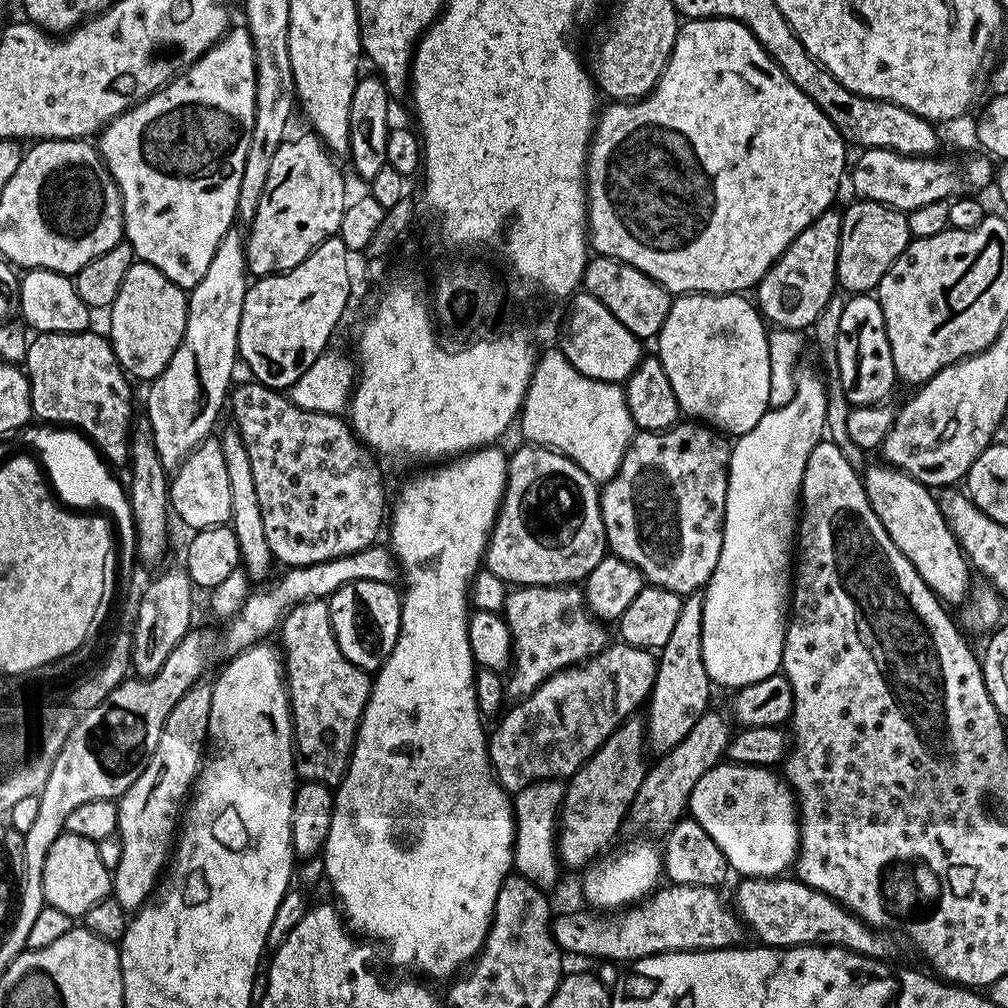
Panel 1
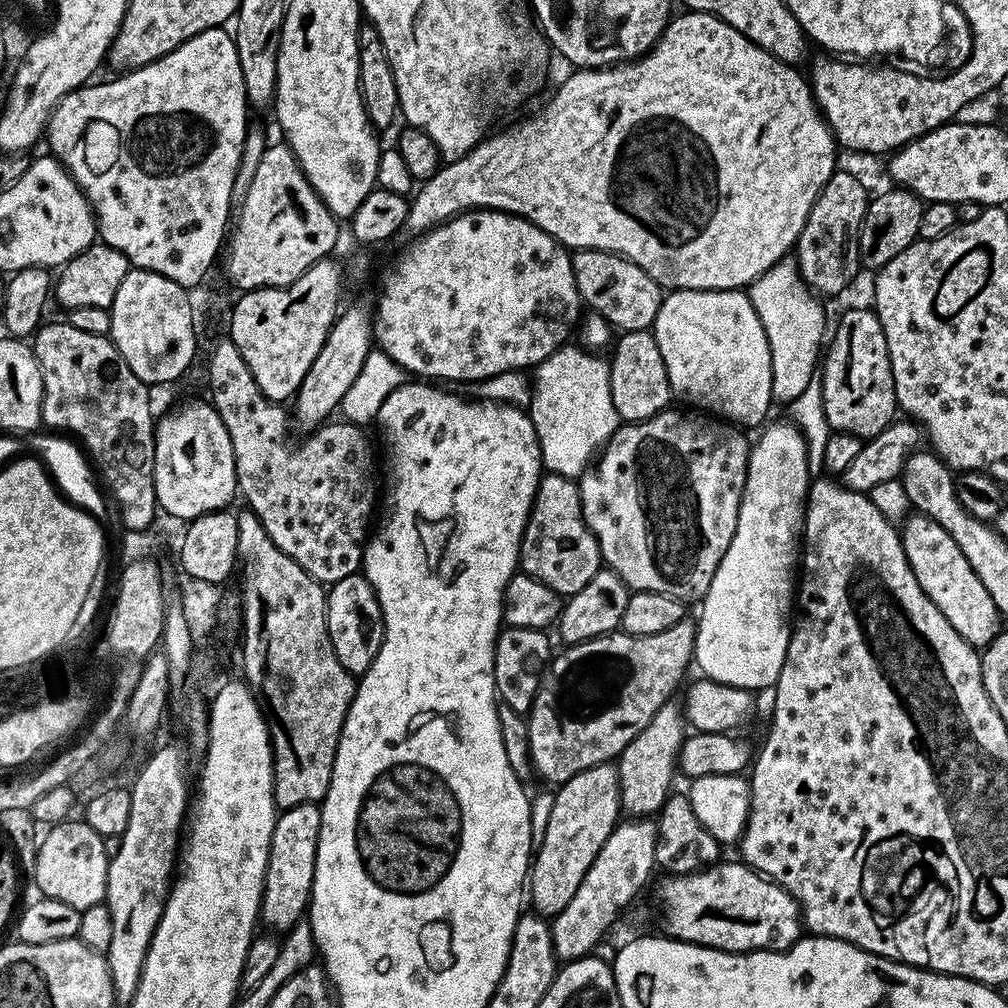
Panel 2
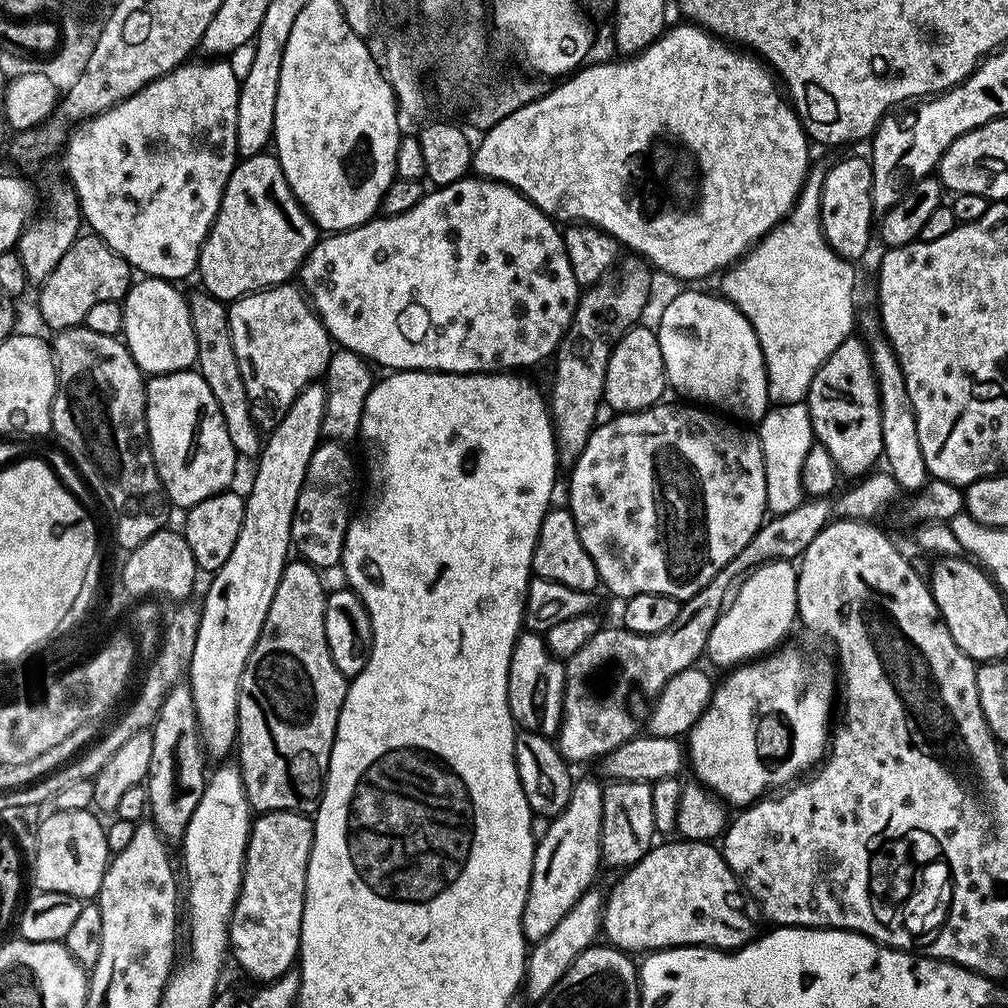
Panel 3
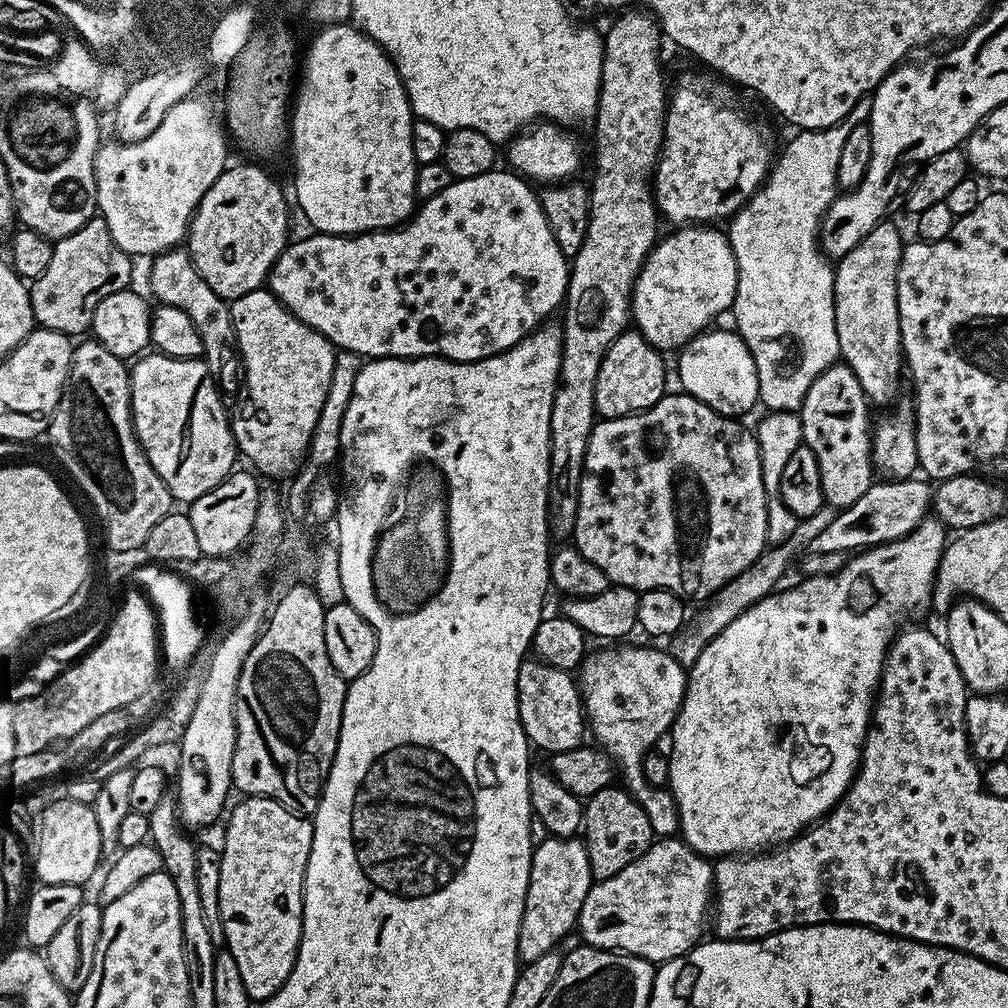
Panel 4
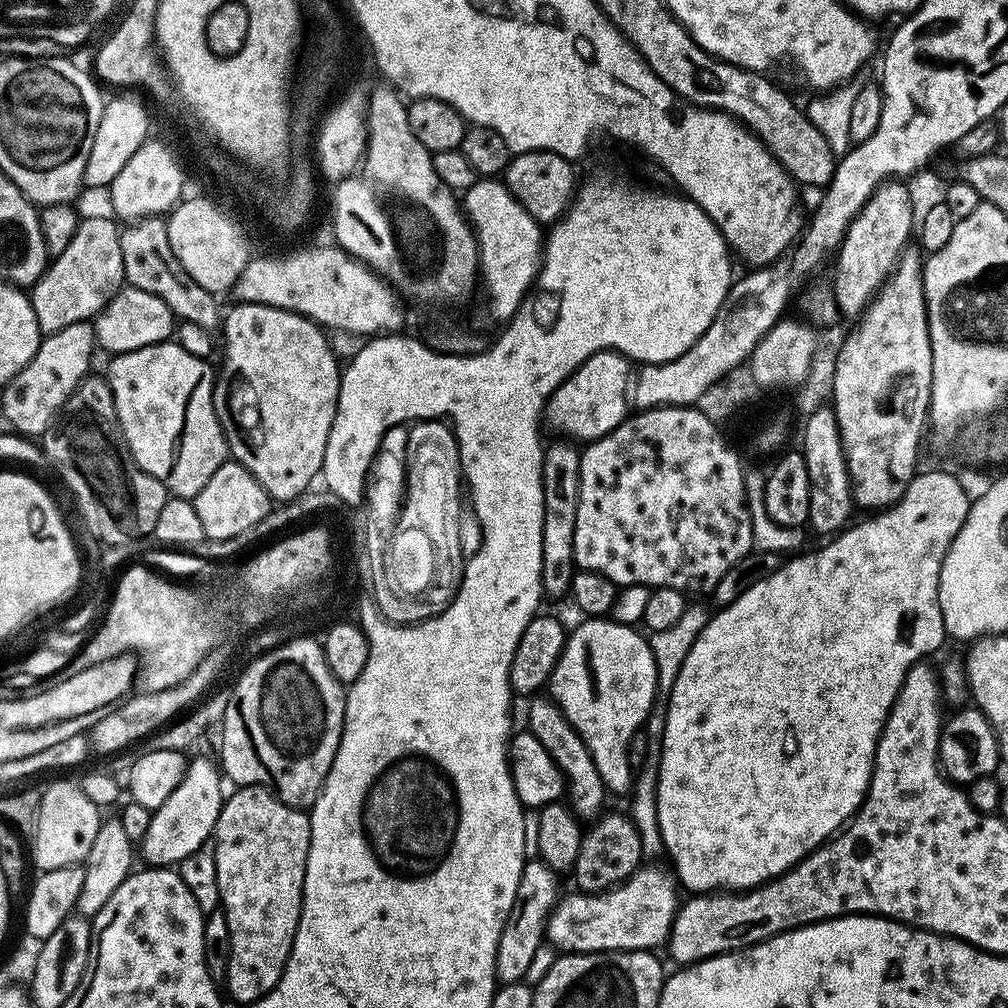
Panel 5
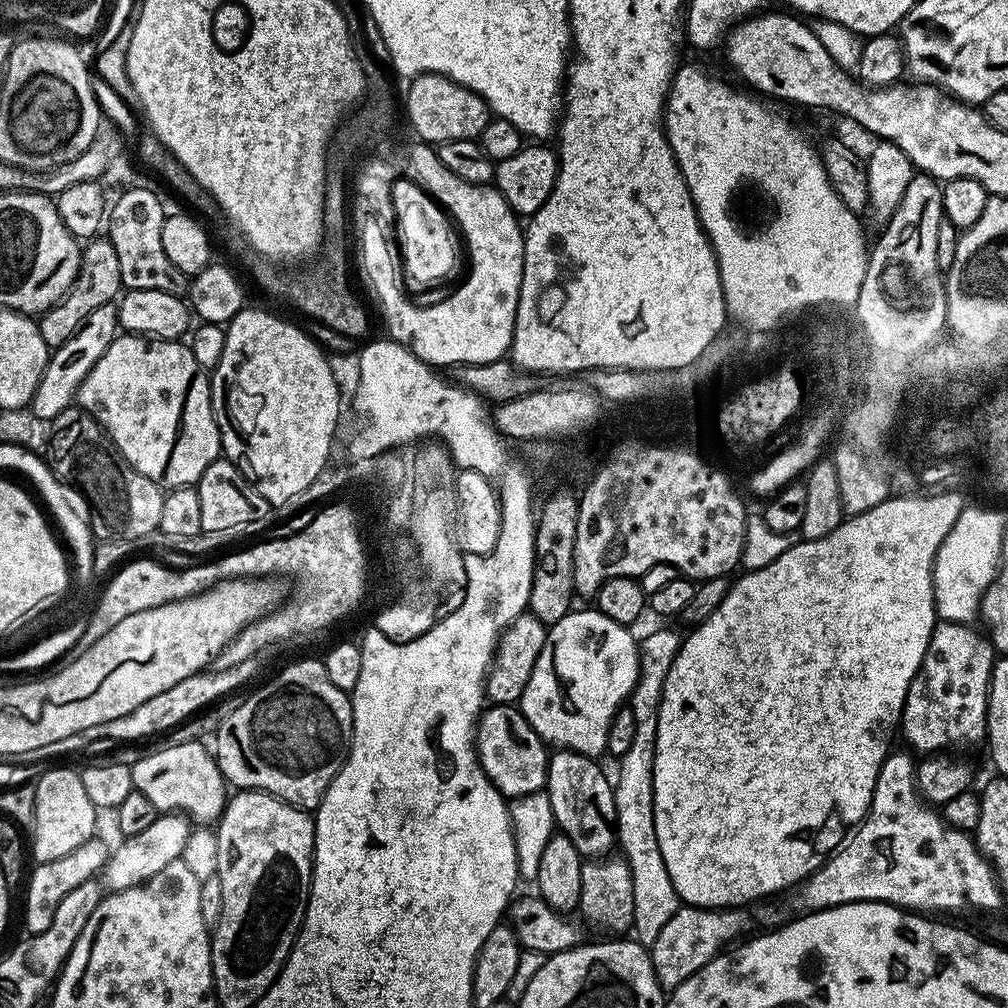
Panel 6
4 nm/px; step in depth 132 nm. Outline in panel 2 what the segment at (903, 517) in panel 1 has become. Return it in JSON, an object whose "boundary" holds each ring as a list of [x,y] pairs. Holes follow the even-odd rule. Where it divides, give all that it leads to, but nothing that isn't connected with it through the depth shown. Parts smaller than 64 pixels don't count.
{"boundary":[[[912,514],[902,527],[902,543],[918,586],[922,586],[930,602],[942,610],[946,622],[950,622],[950,626],[954,626],[960,637],[973,648],[987,648],[988,643],[1002,631],[1002,617],[998,606],[994,606],[994,598],[990,598],[986,586],[982,586],[982,578],[974,574],[974,566],[966,562],[966,554],[958,550],[958,542],[954,542],[938,522],[923,514]]]}

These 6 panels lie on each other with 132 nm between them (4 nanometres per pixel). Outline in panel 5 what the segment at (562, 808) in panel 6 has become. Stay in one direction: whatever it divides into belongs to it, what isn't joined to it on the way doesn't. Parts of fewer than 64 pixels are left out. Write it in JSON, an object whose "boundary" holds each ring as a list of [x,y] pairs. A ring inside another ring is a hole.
{"boundary":[[[551,698],[535,700],[531,701],[533,704],[528,708],[527,731],[532,732],[534,738],[538,738],[538,742],[542,742],[542,746],[546,746],[546,750],[562,770],[566,781],[566,800],[572,811],[580,817],[581,821],[591,822],[597,819],[606,808],[604,805],[606,789],[594,766],[592,755],[584,745],[582,737],[574,730],[574,726],[570,726],[566,714],[557,706],[555,700]]]}

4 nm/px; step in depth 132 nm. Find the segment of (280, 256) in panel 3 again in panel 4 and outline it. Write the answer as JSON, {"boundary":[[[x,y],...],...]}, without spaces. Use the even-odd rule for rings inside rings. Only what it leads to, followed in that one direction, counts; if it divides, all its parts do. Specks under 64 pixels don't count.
{"boundary":[[[256,162],[236,164],[225,167],[214,186],[202,194],[202,202],[188,223],[186,251],[192,258],[192,264],[206,284],[226,301],[236,300],[256,288],[263,287],[274,262],[289,243],[288,236],[288,200],[280,189],[280,184],[267,172],[267,167]]]}

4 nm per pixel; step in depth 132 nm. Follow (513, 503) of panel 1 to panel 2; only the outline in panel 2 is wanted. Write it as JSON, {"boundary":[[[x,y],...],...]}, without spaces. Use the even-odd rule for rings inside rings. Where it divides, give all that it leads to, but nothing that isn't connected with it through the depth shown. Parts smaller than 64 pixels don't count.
{"boundary":[[[541,475],[540,485],[520,539],[519,571],[550,586],[562,598],[578,594],[594,574],[601,571],[600,547],[582,514],[580,486],[566,476]]]}

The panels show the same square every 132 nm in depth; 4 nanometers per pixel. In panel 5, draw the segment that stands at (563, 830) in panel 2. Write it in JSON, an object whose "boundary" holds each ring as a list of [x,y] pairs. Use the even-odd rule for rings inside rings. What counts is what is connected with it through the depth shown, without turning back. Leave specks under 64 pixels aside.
{"boundary":[[[539,858],[529,859],[525,863],[512,914],[504,923],[504,929],[498,938],[496,978],[500,984],[519,984],[531,970],[532,963],[540,952],[540,943],[543,945],[546,940],[548,915],[562,896],[559,879],[561,880],[561,877],[556,869]]]}

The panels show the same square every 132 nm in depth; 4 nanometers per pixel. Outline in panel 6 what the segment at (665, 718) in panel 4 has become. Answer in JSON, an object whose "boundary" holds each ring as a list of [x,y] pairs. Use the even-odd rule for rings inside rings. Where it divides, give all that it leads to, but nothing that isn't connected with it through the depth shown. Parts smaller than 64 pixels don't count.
{"boundary":[[[592,606],[581,612],[567,612],[558,623],[548,628],[542,654],[538,654],[538,662],[534,662],[534,670],[530,674],[530,682],[526,682],[526,690],[518,701],[519,710],[526,722],[534,726],[545,745],[581,752],[584,756],[593,758],[600,758],[600,755],[603,757],[607,753],[612,719],[616,717],[616,711],[625,707],[626,701],[631,697],[640,669],[638,640],[628,632],[631,631],[625,625],[614,622],[614,618],[606,618],[606,614],[596,611]]]}

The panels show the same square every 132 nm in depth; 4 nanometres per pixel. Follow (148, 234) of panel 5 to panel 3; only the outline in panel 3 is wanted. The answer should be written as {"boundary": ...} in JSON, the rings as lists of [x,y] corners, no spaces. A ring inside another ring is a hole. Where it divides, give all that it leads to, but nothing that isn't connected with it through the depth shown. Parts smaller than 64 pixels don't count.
{"boundary":[[[204,290],[197,291],[193,296],[187,297],[196,339],[195,367],[200,376],[206,378],[206,386],[210,386],[210,391],[214,393],[214,402],[218,402],[218,410],[222,410],[222,418],[226,422],[226,434],[230,434],[230,442],[234,446],[237,457],[259,457],[262,432],[252,421],[252,403],[248,401],[238,358],[234,354],[234,342],[230,338],[230,322],[226,304],[209,296]]]}

